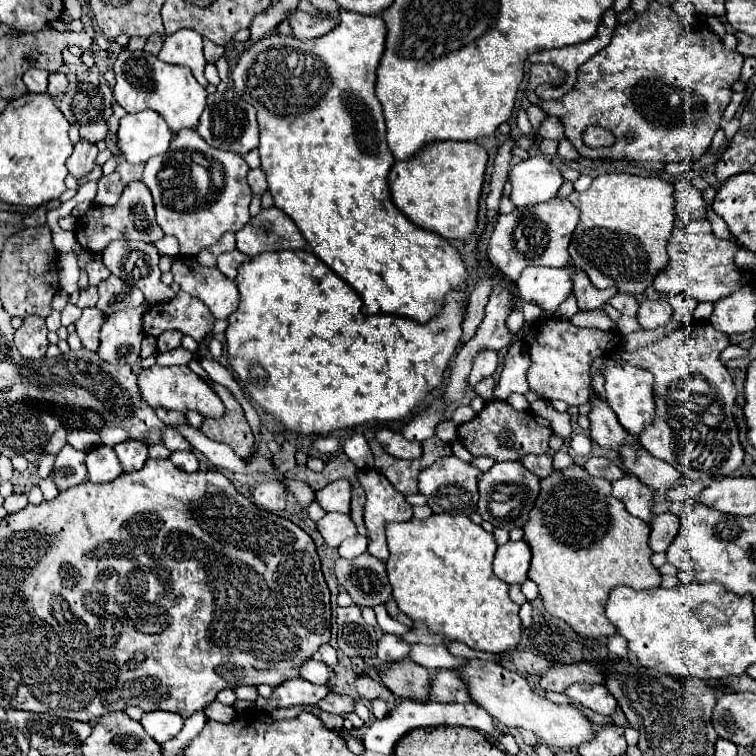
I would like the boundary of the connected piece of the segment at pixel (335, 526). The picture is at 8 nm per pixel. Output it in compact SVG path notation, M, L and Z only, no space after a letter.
M327 513L315 525L329 547L339 547L343 539L357 535L357 527L353 519L345 513Z

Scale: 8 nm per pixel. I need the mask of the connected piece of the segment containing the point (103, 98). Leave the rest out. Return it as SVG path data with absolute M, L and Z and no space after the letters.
M87 69L81 77L77 77L73 85L69 85L65 95L61 95L61 99L57 101L57 107L61 109L61 113L69 123L75 123L79 127L79 133L83 139L97 143L97 141L103 141L107 135L107 119L111 117L111 99L113 99L111 87L103 81L103 75L99 73L99 69Z

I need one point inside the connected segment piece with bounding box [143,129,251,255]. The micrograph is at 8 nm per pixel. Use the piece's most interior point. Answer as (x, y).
(197, 223)

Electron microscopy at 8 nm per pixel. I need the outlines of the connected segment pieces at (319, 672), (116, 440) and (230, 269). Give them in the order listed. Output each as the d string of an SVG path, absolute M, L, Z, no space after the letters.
M305 661L305 667L301 667L301 677L311 681L311 683L321 683L329 685L329 669L321 661Z
M104 426L100 432L100 437L104 445L109 445L114 447L116 444L119 444L128 439L132 439L131 435L127 433L124 429L120 427L108 427Z
M233 249L233 251L221 253L221 255L217 257L217 269L219 269L225 277L235 279L235 277L237 277L237 267L239 267L241 263L245 263L247 259L249 259L249 257L247 257L245 253Z

